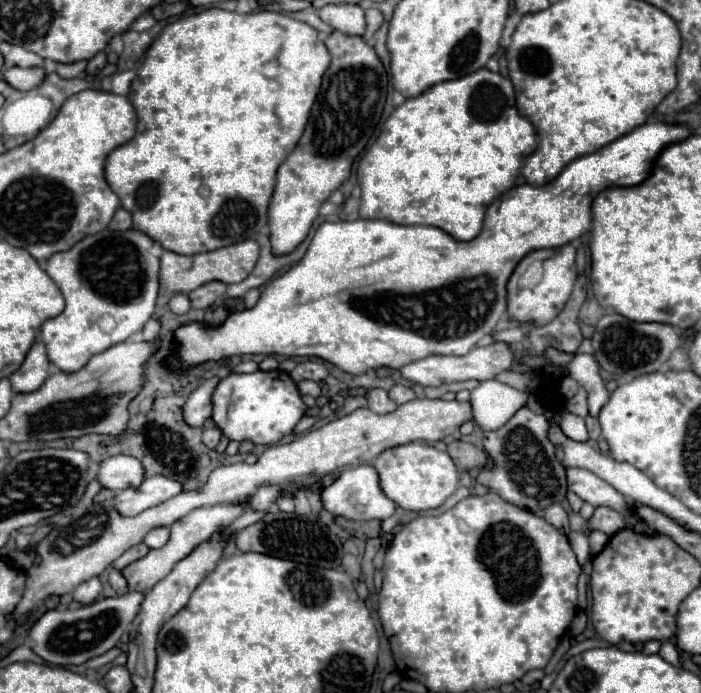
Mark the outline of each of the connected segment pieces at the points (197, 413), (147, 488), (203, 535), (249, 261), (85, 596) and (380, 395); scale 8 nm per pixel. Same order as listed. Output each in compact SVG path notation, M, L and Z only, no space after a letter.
M210 378L188 396L188 400L182 408L184 422L188 426L202 426L210 418L210 414L212 414L210 396L212 396L212 390L216 384L218 384L218 378Z
M152 476L146 478L140 488L120 490L114 498L114 508L120 516L136 516L152 506L162 504L164 500L170 500L176 494L180 494L180 484L176 484L176 480Z
M218 504L218 506L210 506L210 508L196 508L190 514L186 514L184 518L176 520L176 524L172 524L170 528L170 540L158 548L158 550L150 550L146 556L134 560L132 564L128 564L122 570L122 576L128 582L128 590L136 590L136 592L146 592L148 588L152 588L156 582L160 582L164 576L168 576L168 572L172 570L172 566L182 560L184 556L188 556L188 552L192 552L194 546L198 546L200 542L208 540L208 536L212 536L216 530L228 528L236 516L240 516L244 508L242 506L234 506L234 504Z
M244 240L232 246L224 246L220 250L212 250L212 252L202 252L202 254L194 254L194 256L182 256L182 254L174 254L174 252L164 252L160 258L160 292L164 294L188 294L192 290L196 290L202 284L220 280L224 284L236 284L242 282L244 278L248 278L248 274L254 270L256 262L260 256L260 246L256 240Z
M90 578L86 582L82 582L76 590L74 590L74 600L80 604L92 604L102 592L102 584L98 578Z
M382 388L368 390L366 400L368 400L368 408L370 408L372 412L376 412L376 414L390 414L390 412L394 412L396 406L398 406L394 400L388 398L386 390L382 390Z

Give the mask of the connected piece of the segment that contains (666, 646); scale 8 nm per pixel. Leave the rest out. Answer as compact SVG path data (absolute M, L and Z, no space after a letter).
M664 642L658 654L660 654L668 664L674 664L674 666L678 664L678 650L672 642Z

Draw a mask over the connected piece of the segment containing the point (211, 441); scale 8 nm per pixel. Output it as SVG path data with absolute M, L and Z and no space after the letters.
M204 428L202 440L204 440L204 444L208 444L208 448L214 450L218 446L218 442L220 442L220 436L222 436L222 432L218 428Z

